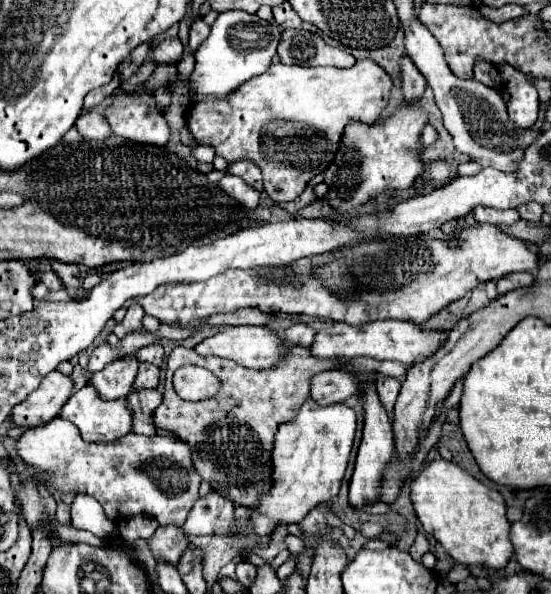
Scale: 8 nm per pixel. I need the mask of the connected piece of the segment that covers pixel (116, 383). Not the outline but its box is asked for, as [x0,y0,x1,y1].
[90,357,140,399]

